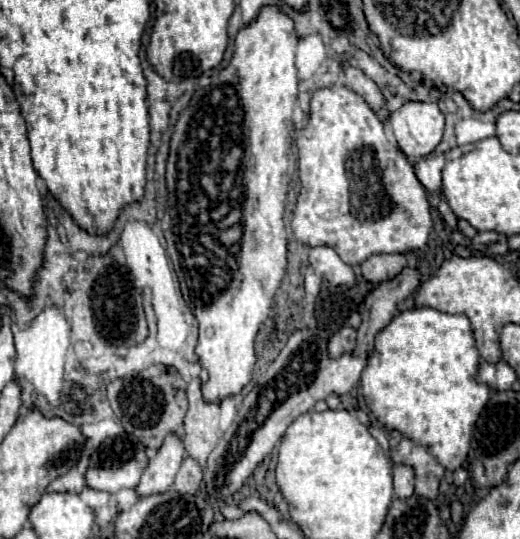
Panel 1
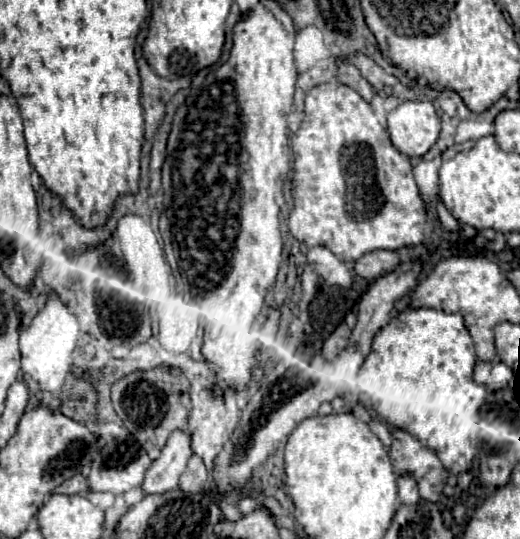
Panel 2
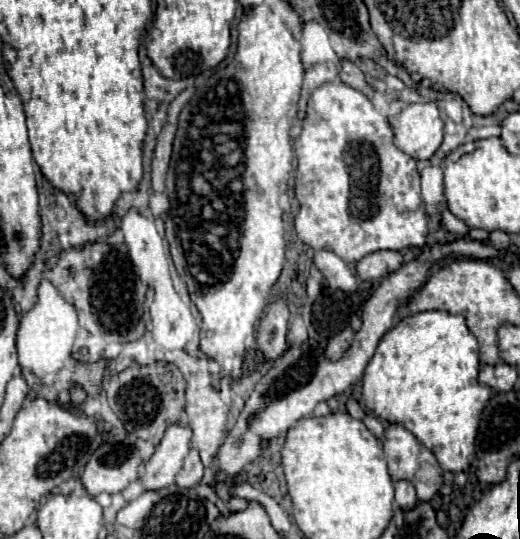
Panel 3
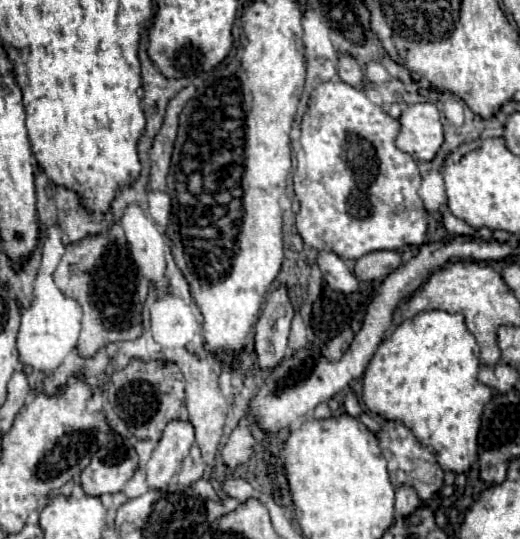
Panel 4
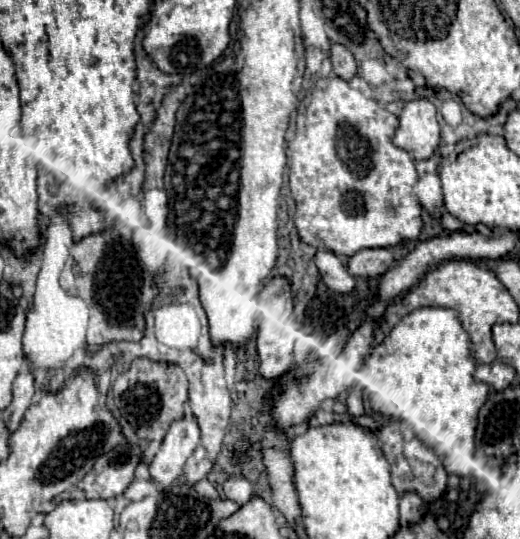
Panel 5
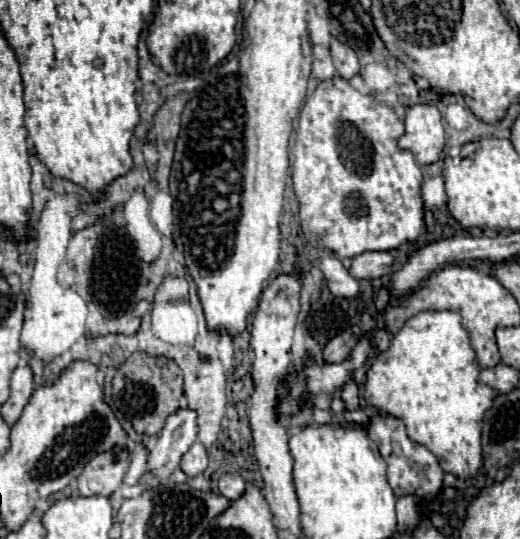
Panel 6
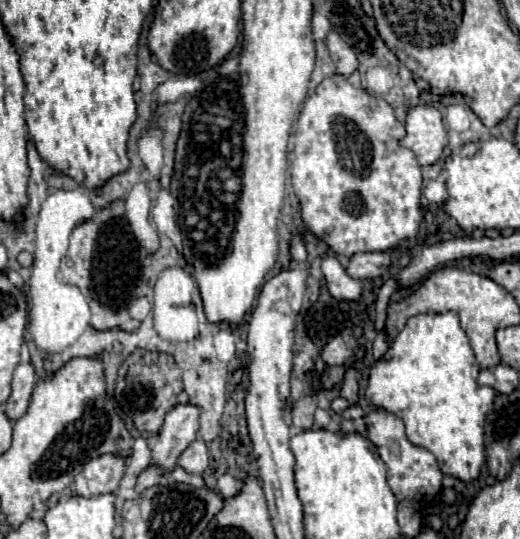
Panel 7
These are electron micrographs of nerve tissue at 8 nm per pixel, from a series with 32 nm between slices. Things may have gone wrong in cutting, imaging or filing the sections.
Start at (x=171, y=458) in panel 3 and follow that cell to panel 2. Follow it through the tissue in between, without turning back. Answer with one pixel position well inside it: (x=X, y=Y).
(x=162, y=477)

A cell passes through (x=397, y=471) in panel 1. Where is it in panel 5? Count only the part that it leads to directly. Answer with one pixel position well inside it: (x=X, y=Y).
(x=412, y=508)

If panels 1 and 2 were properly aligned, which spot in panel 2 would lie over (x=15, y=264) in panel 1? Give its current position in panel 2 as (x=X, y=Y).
(x=19, y=265)

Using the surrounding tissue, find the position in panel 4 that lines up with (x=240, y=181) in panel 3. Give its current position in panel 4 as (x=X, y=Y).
(x=240, y=181)

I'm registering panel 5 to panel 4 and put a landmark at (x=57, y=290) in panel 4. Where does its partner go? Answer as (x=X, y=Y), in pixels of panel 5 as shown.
(x=61, y=293)

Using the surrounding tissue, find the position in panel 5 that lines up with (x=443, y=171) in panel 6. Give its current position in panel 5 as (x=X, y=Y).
(x=439, y=168)

